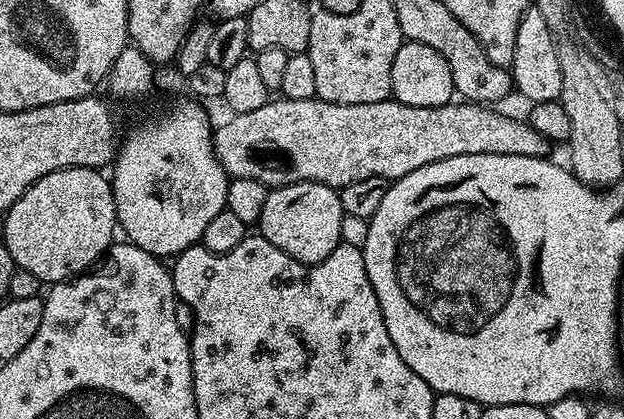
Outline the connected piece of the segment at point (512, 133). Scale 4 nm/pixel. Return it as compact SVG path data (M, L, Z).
M316 97L310 99L270 99L258 111L246 111L229 116L229 121L221 129L217 128L212 135L212 148L216 150L216 157L220 160L220 166L228 173L229 178L245 177L246 179L258 179L262 184L269 187L278 185L289 185L290 183L302 183L303 181L313 181L322 183L326 187L337 191L345 189L350 183L358 179L370 179L371 177L383 177L385 179L395 179L402 175L410 175L410 171L418 171L418 167L426 167L430 163L438 163L442 159L450 159L454 155L526 155L527 157L548 157L550 142L534 127L528 125L527 120L511 117L508 113L499 113L499 108L489 107L484 103L473 103L461 100L460 105L449 103L442 107L410 107L406 103L389 99L378 103L354 103L353 105L343 105L342 103L330 103L322 101Z

